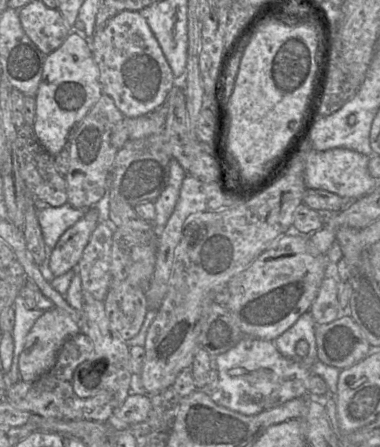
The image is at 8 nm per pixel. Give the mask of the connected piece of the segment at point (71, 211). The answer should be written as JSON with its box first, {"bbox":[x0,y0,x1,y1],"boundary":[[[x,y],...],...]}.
{"bbox":[36,203,87,248],"boundary":[[[66,203],[60,207],[47,207],[36,210],[43,240],[47,247],[54,248],[60,236],[78,220],[87,209],[77,209]]]}

